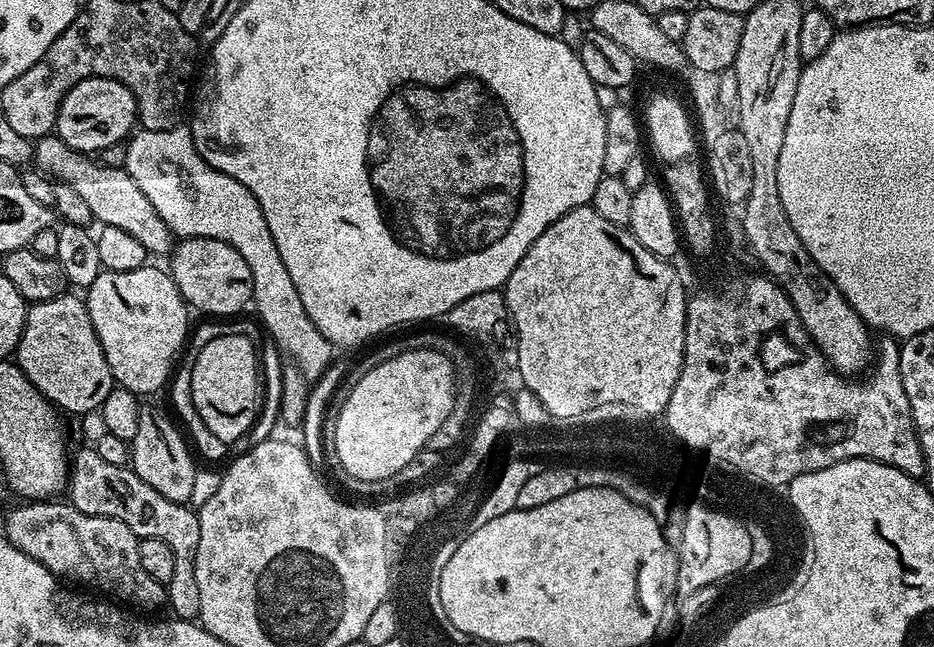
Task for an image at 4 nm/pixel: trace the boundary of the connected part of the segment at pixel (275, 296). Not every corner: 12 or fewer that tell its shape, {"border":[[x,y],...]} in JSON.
{"border":[[191,127],[140,130],[128,172],[177,237],[246,258],[252,304],[309,382],[334,345],[314,326],[254,194]]}

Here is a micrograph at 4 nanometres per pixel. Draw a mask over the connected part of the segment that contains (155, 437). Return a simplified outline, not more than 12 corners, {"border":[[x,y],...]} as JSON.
{"border":[[141,407],[130,467],[188,504],[198,464],[173,417]]}

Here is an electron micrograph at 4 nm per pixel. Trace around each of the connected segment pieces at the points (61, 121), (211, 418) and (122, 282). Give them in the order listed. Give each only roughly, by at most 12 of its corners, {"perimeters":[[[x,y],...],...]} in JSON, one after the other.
{"perimeters":[[[78,82],[54,132],[75,152],[99,154],[136,123],[122,82]],[[228,330],[200,348],[192,397],[218,438],[248,435],[262,403],[257,345]],[[102,270],[90,322],[119,387],[169,383],[190,309],[167,271]]]}

